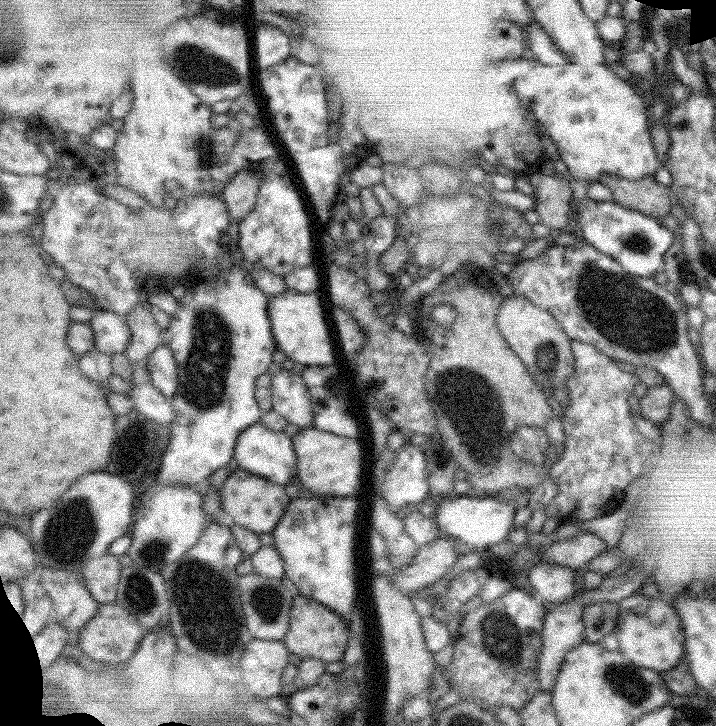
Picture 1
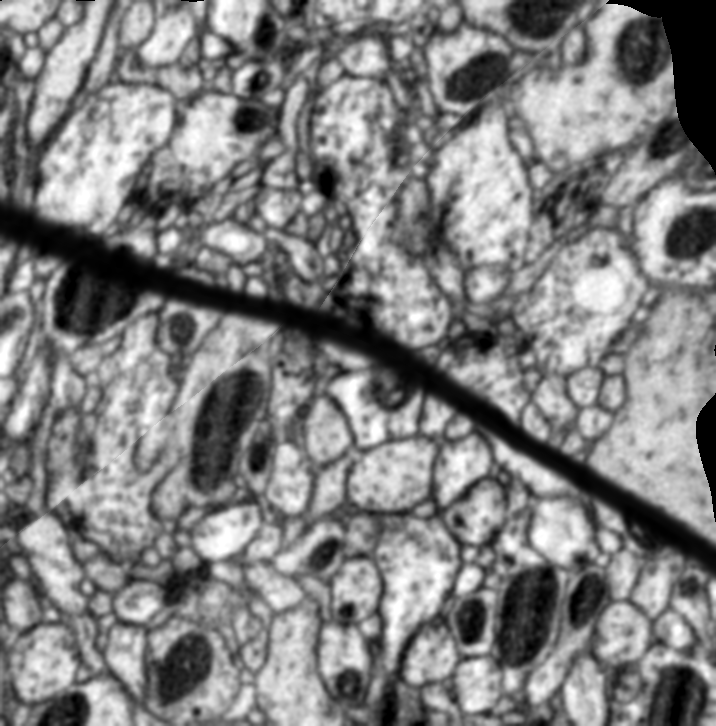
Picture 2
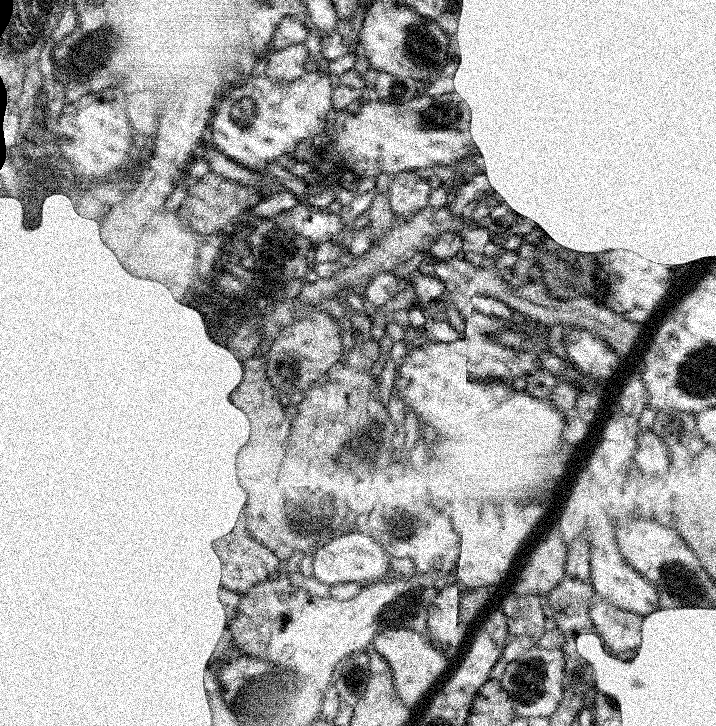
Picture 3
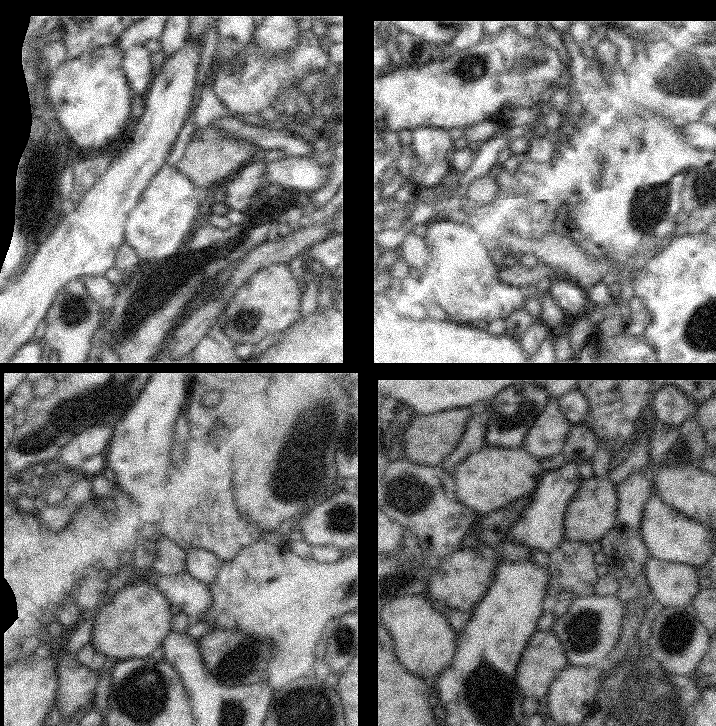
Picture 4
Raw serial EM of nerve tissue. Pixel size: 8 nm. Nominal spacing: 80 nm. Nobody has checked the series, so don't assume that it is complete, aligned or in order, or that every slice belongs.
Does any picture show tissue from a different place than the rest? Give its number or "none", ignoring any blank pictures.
none

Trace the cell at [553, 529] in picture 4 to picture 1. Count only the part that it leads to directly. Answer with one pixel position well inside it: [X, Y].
[272, 454]

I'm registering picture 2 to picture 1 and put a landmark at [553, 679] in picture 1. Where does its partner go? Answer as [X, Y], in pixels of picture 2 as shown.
[140, 707]

